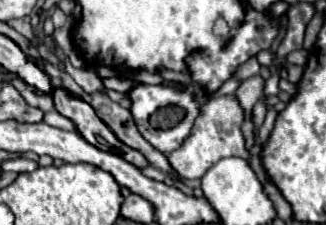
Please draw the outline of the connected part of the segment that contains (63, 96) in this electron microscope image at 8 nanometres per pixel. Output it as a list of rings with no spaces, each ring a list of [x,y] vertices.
[[[56,87],[52,95],[54,95],[54,107],[56,107],[56,111],[62,113],[64,117],[72,119],[76,123],[80,135],[88,143],[92,143],[94,147],[98,147],[102,151],[112,151],[112,153],[122,155],[126,161],[130,161],[138,169],[142,169],[142,167],[148,165],[146,157],[140,151],[130,149],[122,141],[118,141],[118,137],[108,129],[108,125],[100,121],[100,117],[92,109],[92,105],[88,105],[80,97],[72,95],[64,87]]]

